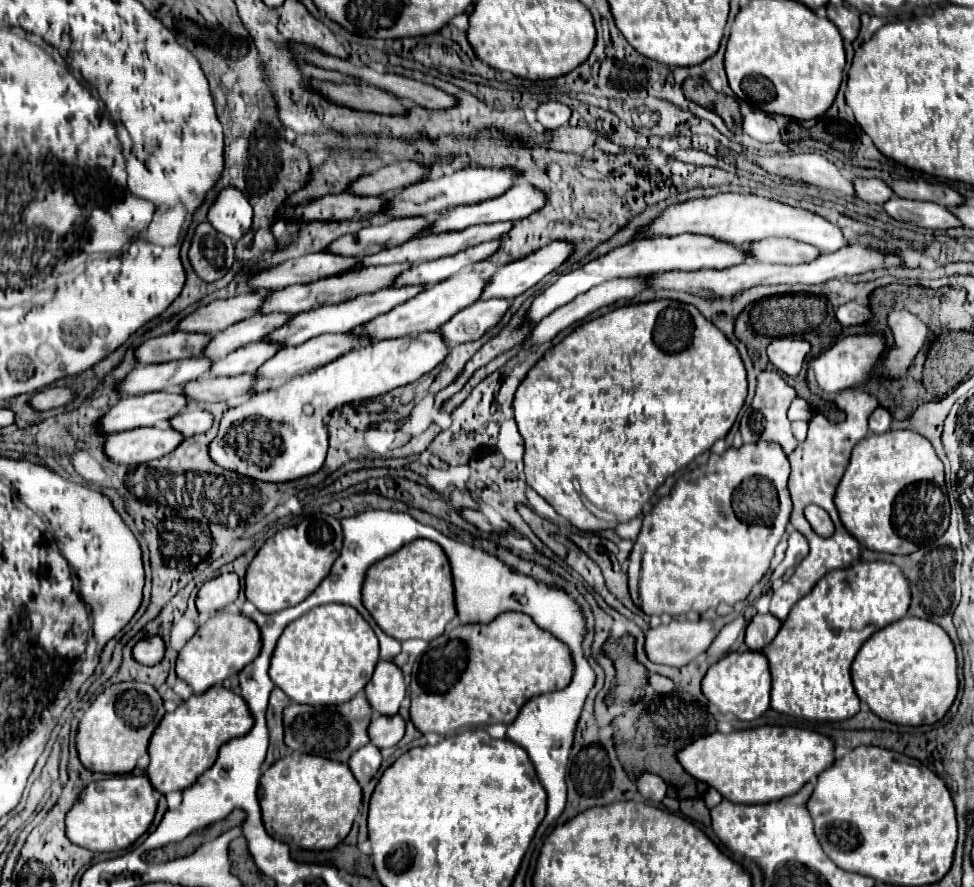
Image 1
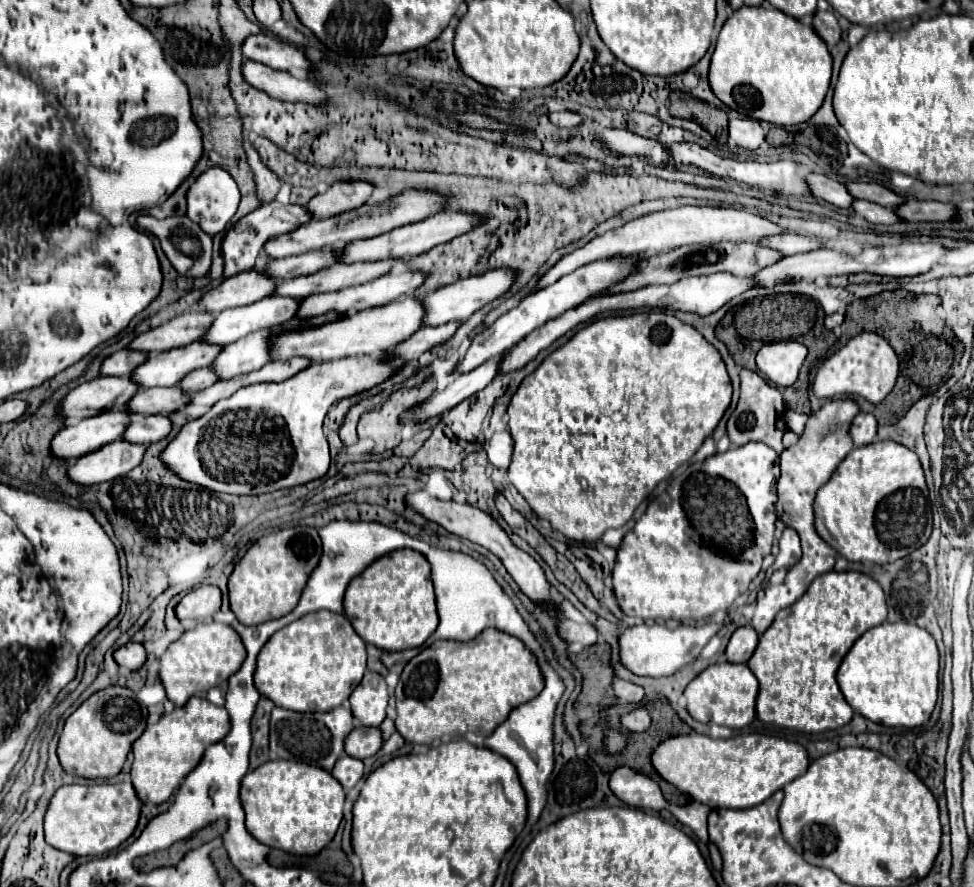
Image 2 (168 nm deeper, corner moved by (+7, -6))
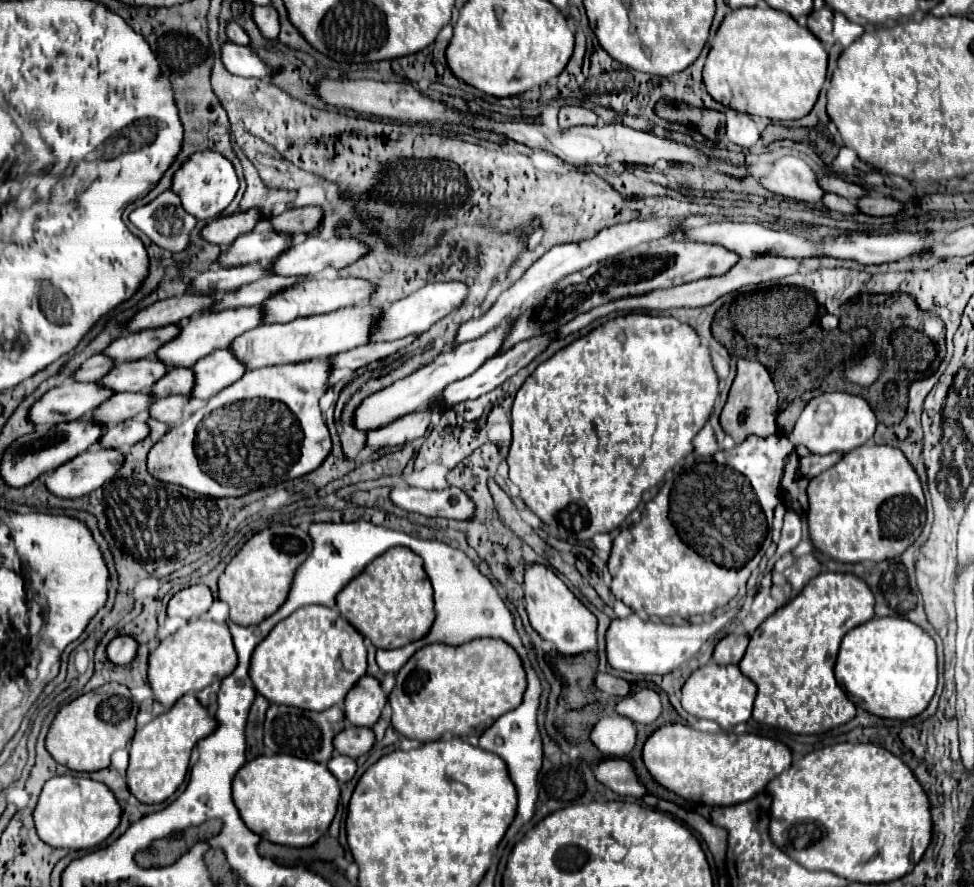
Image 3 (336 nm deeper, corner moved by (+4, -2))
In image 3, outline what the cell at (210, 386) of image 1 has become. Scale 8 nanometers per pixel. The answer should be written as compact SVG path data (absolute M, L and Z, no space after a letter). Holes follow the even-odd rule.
M116 393L100 407L96 407L90 419L94 423L100 423L102 427L110 427L112 423L120 423L138 413L148 411L150 401L150 393Z

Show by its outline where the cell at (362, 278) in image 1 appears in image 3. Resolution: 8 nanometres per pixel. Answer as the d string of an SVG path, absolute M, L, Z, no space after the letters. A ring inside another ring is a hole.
M238 307L238 309L226 309L220 313L204 313L194 315L186 325L180 327L180 335L172 339L172 343L166 343L156 351L156 359L164 361L168 367L194 367L198 359L204 355L210 355L216 349L226 349L232 339L242 335L248 329L254 329L260 325L260 307Z

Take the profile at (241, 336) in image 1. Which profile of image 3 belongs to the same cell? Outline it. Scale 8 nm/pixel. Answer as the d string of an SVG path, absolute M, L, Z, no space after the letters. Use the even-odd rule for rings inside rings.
M154 357L148 359L138 359L138 361L128 361L128 363L116 363L104 379L100 379L102 387L108 387L114 393L130 391L130 393L140 393L140 391L150 391L150 387L168 371L164 363L160 363Z

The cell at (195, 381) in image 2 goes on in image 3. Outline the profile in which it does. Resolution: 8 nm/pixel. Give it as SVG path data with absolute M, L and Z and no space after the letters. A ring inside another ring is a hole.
M170 369L158 383L150 389L152 397L168 397L168 395L188 395L194 387L192 369Z

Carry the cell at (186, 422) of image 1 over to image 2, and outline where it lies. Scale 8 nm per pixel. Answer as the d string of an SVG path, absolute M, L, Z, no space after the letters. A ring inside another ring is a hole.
M133 415L125 439L131 443L155 443L165 439L171 433L171 427L167 415Z

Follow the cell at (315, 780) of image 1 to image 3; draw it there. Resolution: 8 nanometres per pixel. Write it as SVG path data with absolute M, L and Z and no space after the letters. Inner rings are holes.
M260 755L244 763L232 781L232 799L246 827L260 837L288 847L310 847L330 827L340 785L328 767L292 755Z

